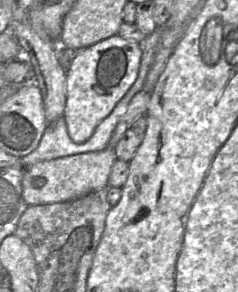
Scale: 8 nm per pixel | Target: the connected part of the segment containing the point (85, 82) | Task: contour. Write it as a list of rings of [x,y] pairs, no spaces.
[[[115,35],[76,52],[66,70],[66,104],[63,117],[73,142],[87,141],[135,83],[142,49],[138,42]]]

